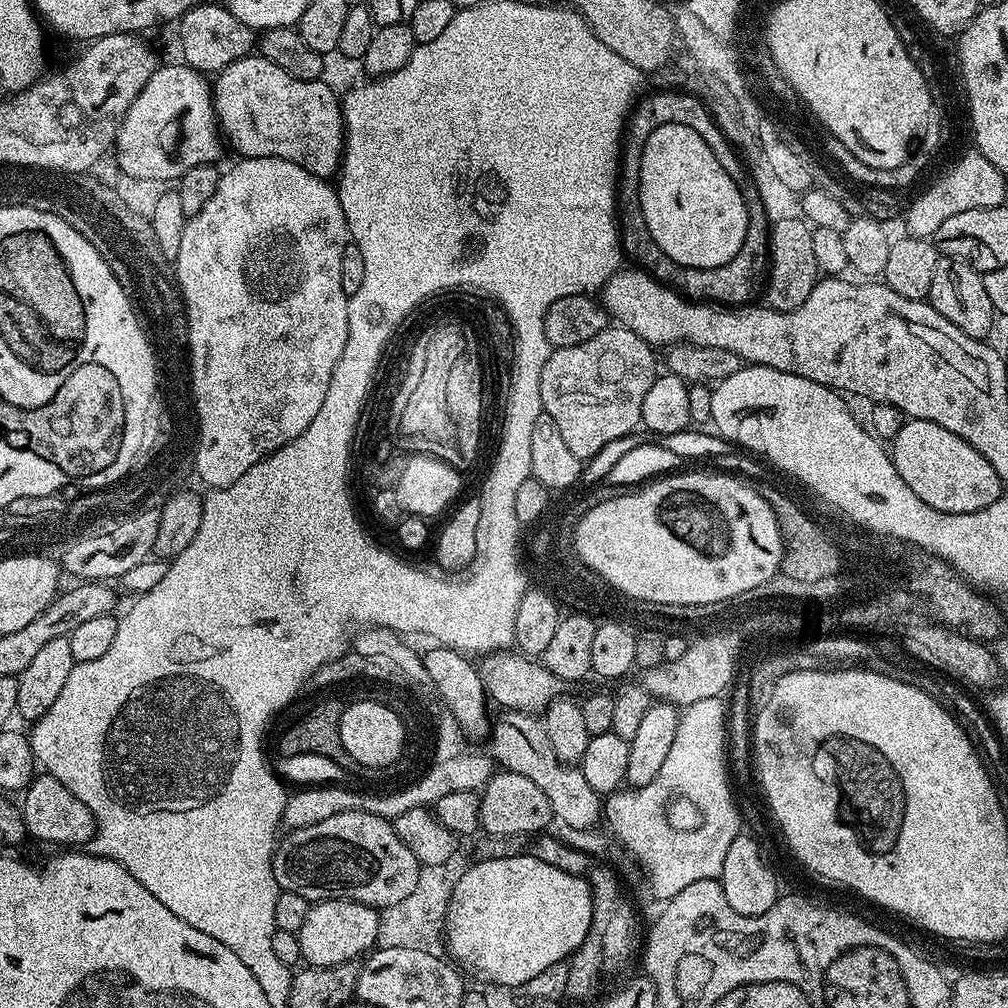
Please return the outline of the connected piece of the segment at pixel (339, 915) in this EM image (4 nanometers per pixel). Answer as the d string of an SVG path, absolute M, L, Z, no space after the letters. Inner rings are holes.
M322 900L313 903L310 914L306 914L306 923L298 933L301 961L314 968L359 961L377 947L379 918L377 909L353 900Z

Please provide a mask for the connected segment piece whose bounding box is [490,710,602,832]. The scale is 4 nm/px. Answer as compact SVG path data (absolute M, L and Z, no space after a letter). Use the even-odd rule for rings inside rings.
M504 710L499 714L501 716L497 720L495 717L490 728L490 741L492 740L490 755L495 763L501 769L514 774L522 774L522 778L530 778L530 782L534 782L534 786L538 786L538 790L542 790L542 794L546 794L546 802L550 802L553 817L557 821L561 820L566 826L565 829L574 832L586 832L595 829L595 824L599 820L601 823L602 820L602 797L594 790L590 790L590 786L586 783L584 775L580 773L579 767L563 764L558 758L558 754L554 754L554 746L550 746L550 738L544 728L543 719L531 712Z

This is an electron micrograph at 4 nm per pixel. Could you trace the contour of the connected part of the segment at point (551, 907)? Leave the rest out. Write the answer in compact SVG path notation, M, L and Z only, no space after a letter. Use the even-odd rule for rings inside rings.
M531 854L525 856L496 856L493 860L480 860L477 864L472 864L460 877L456 876L452 885L452 897L449 899L447 920L444 922L443 935L448 940L448 948L452 951L451 959L455 961L461 969L473 972L480 980L485 980L489 986L502 986L512 989L519 989L530 979L538 977L542 970L547 970L555 963L565 963L574 952L582 946L583 939L586 938L587 931L591 924L591 902L592 887L583 875L567 873L558 870L551 864L539 861Z

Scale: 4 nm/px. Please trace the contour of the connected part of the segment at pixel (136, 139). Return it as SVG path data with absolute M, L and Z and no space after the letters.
M183 62L177 64L161 63L156 72L142 86L142 94L134 98L130 110L126 110L126 118L116 135L114 159L119 171L124 172L132 180L172 180L179 181L186 170L203 164L216 164L220 156L222 133L216 123L216 111L212 105L212 90L205 73L196 72Z

